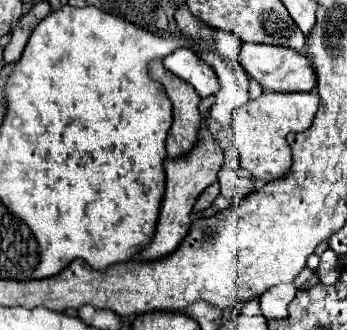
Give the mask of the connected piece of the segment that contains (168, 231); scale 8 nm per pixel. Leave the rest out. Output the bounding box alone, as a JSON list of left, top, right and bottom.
[139,96,223,260]

